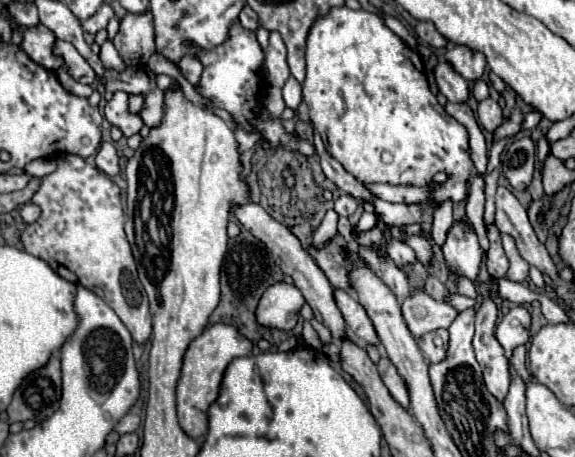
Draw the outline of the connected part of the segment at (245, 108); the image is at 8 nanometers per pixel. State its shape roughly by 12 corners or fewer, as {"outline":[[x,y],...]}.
{"outline":[[234,24],[212,52],[198,92],[238,126],[258,112],[264,52]]}

